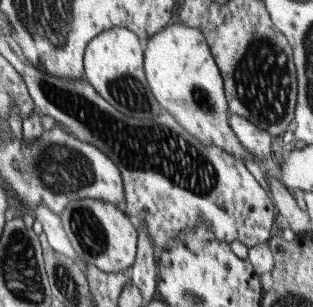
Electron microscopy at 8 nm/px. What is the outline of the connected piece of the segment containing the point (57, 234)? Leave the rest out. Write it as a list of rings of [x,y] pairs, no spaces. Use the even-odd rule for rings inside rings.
[[[38,205],[34,211],[35,218],[42,223],[48,244],[56,252],[70,256],[70,259],[78,259],[79,254],[73,249],[68,235],[65,234],[60,216],[44,205]]]

